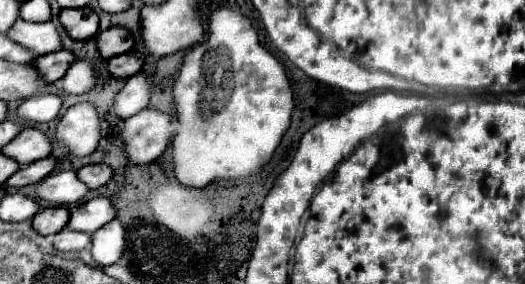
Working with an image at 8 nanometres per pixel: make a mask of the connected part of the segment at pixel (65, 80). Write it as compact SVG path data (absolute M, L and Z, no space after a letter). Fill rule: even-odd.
M77 60L71 64L67 74L61 78L61 86L69 94L85 94L95 86L95 72L91 62Z

